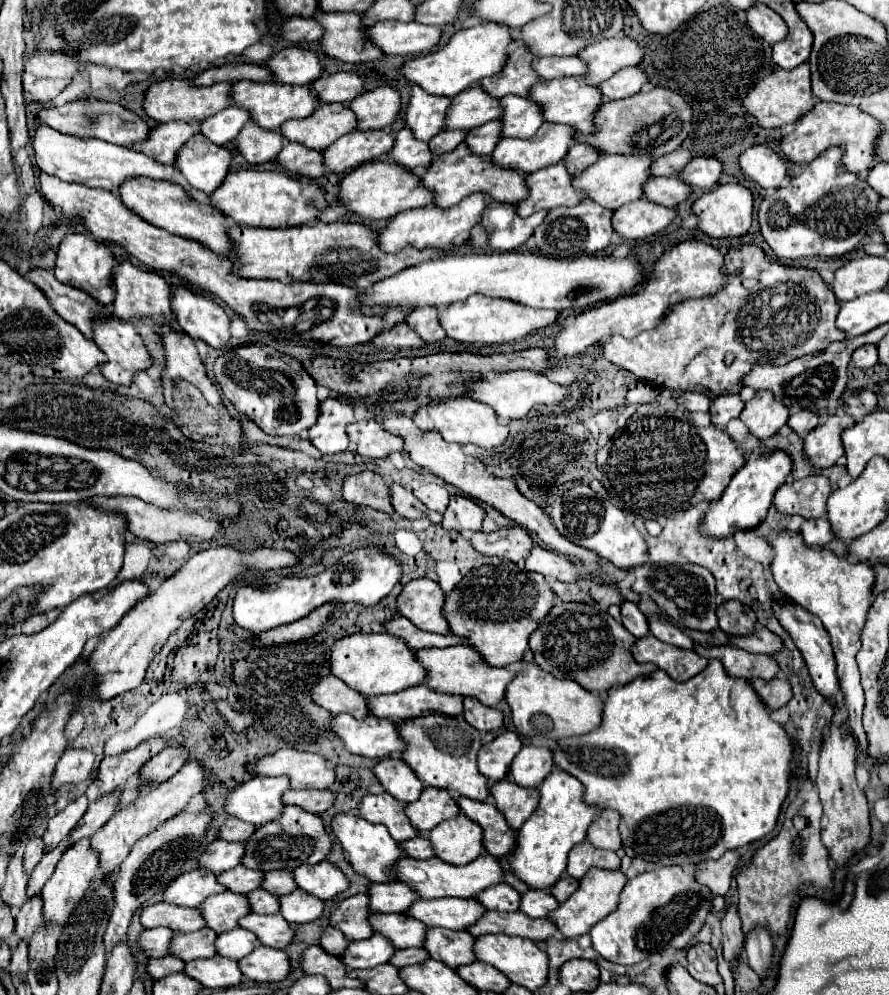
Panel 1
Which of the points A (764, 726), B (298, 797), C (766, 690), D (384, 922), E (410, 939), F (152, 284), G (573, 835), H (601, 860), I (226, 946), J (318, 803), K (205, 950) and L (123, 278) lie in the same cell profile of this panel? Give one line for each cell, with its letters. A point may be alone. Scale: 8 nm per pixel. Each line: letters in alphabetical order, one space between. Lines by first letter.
A
B J
C
D E
F L
G
H
I
K

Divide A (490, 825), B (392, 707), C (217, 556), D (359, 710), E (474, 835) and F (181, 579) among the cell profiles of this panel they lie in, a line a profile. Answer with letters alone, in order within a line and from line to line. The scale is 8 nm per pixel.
A
B
C F
D
E

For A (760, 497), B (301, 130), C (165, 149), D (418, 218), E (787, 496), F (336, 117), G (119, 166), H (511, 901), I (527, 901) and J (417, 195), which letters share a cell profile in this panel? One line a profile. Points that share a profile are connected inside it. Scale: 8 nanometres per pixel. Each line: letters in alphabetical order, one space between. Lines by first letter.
A
B F
C
D
E
G
H
I
J

